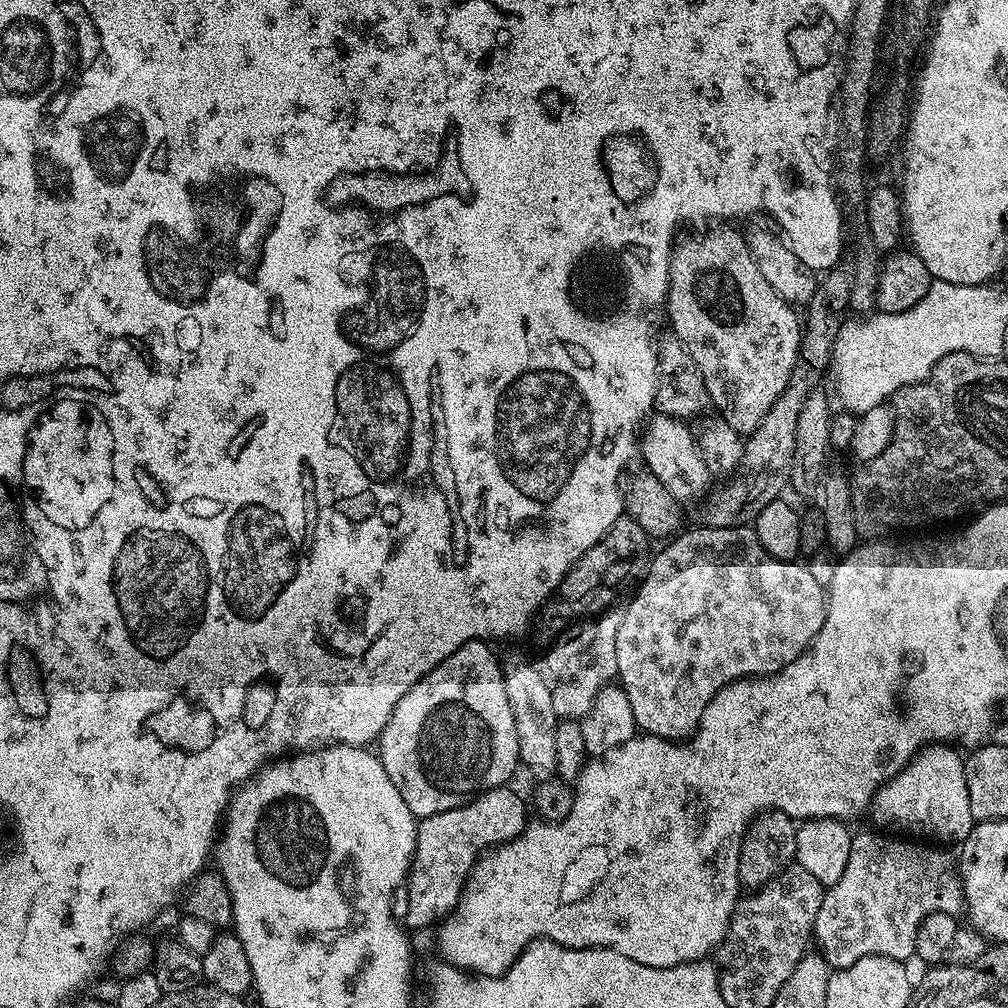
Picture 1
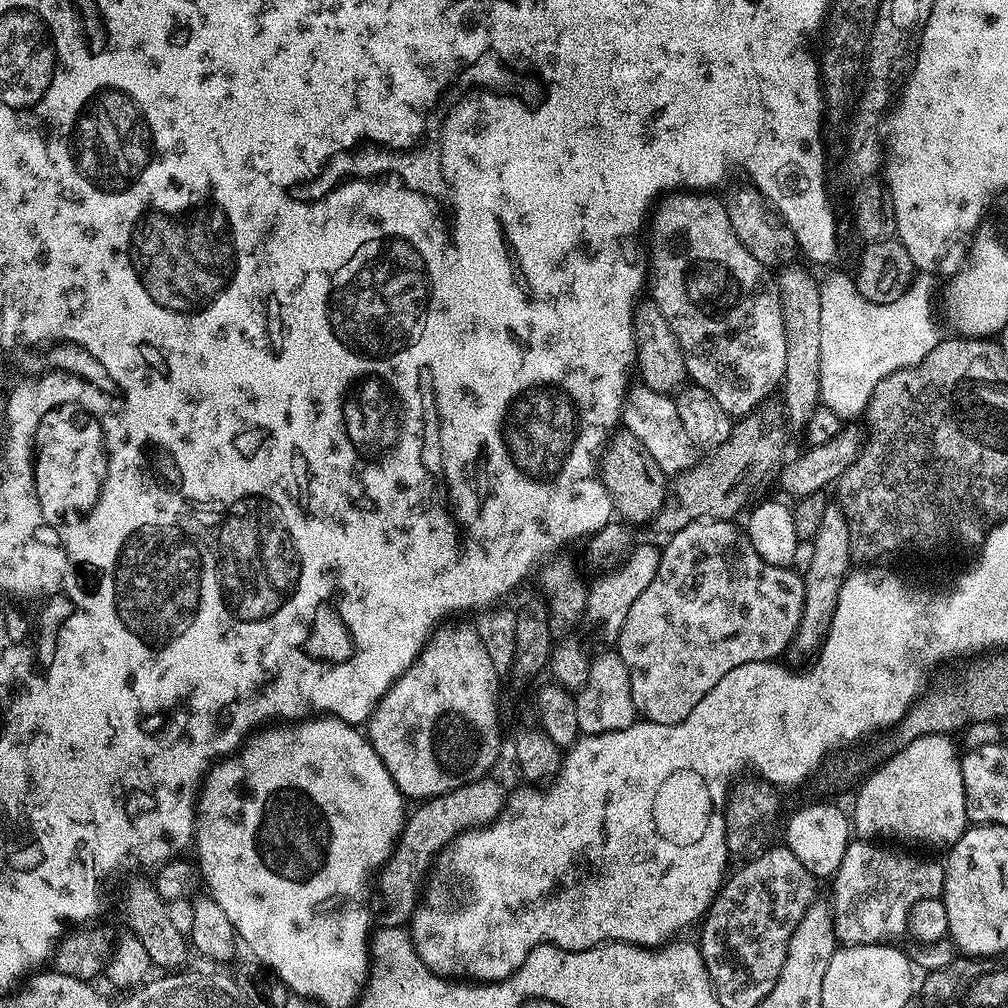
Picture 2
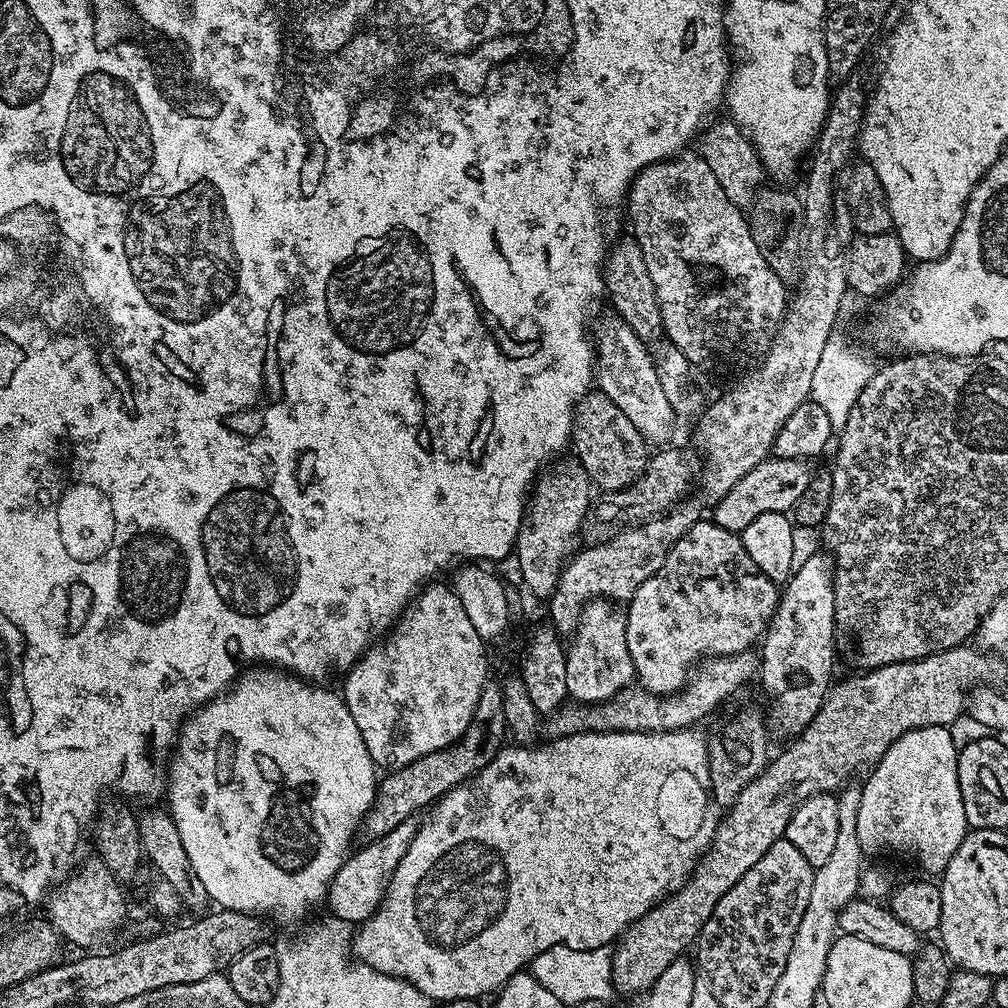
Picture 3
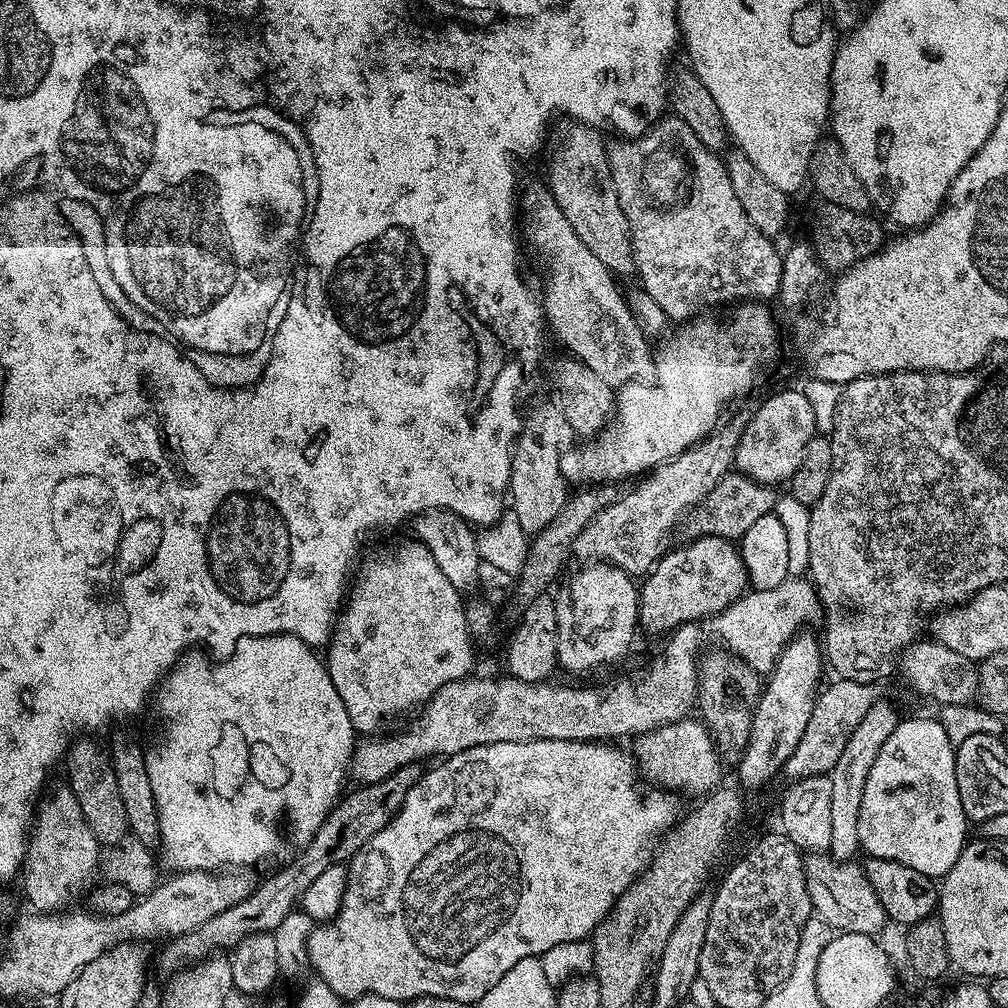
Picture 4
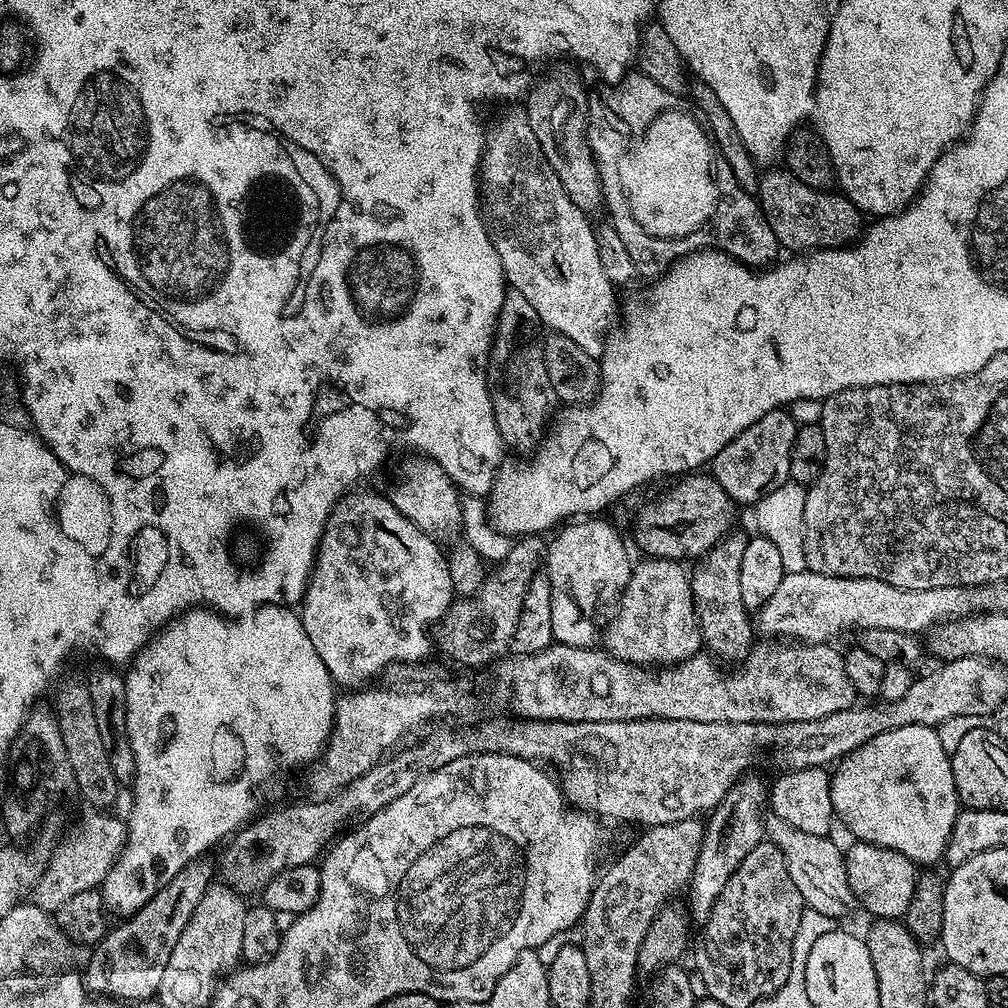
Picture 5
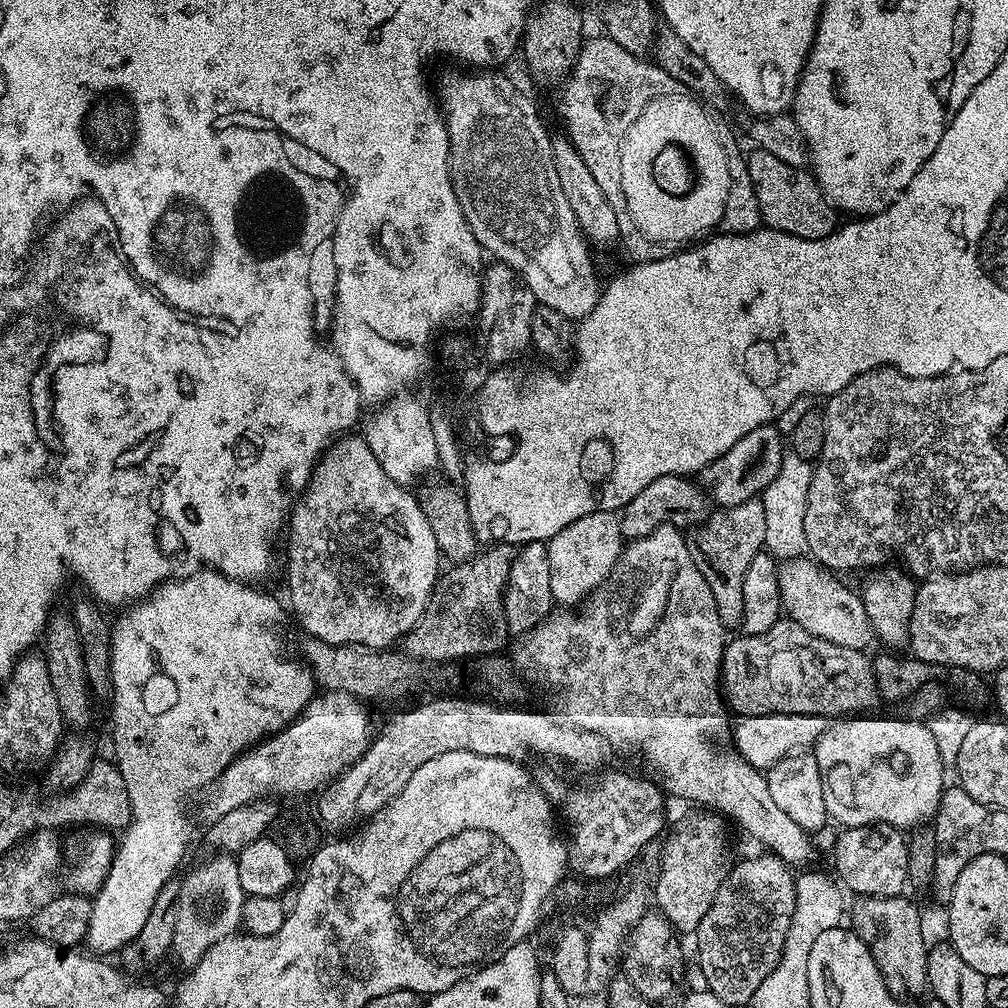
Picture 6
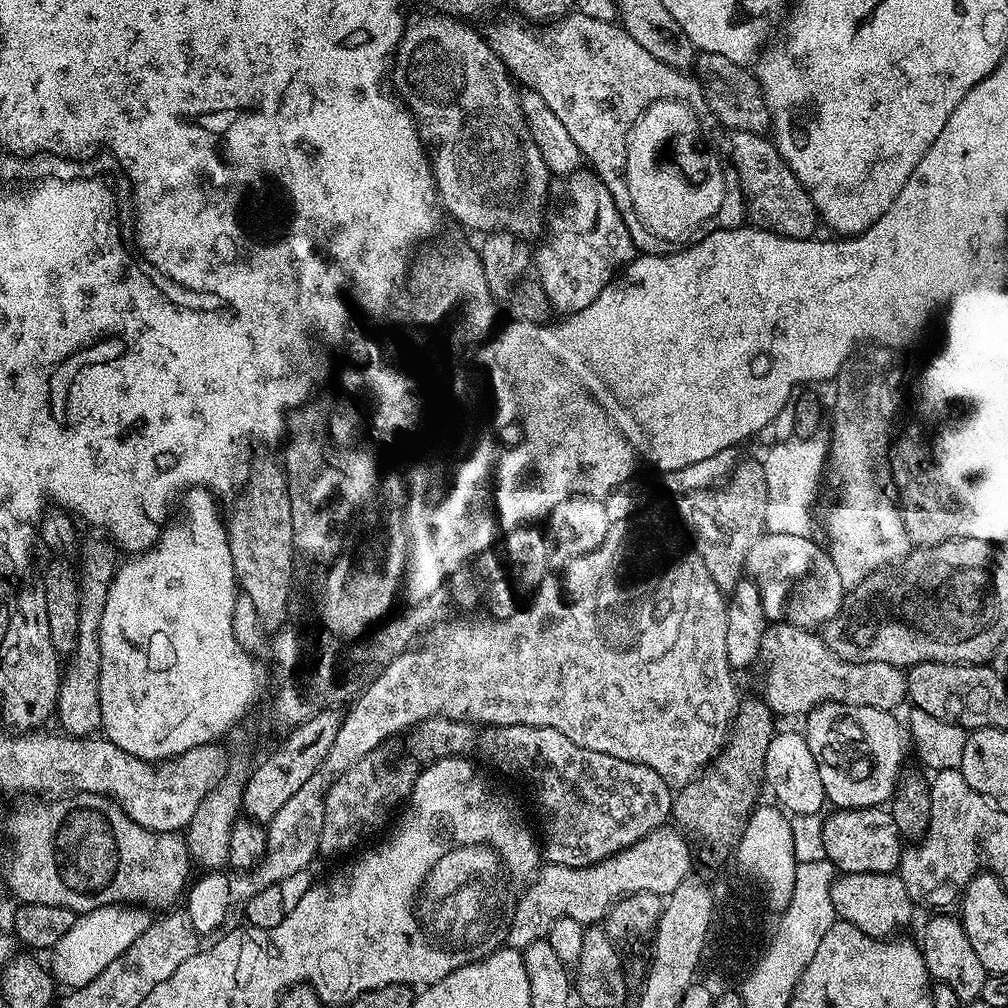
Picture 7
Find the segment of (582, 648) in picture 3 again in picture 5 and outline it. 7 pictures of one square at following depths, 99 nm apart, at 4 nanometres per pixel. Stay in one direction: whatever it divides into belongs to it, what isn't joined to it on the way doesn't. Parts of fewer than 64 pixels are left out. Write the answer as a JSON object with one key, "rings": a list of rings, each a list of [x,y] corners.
{"rings":[[[580,518],[575,522],[565,523],[551,537],[553,540],[550,540],[547,545],[546,575],[552,591],[550,626],[552,627],[552,639],[557,644],[578,646],[579,648],[593,647],[603,637],[620,596],[632,577],[634,560],[628,557],[628,548],[624,545],[619,530],[600,519],[604,518]]]}

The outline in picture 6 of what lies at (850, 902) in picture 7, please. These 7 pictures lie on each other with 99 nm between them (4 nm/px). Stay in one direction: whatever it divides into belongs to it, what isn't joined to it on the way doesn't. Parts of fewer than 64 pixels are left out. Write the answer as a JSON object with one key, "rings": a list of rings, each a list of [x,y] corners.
{"rings":[[[901,894],[899,896],[861,896],[855,902],[856,905],[851,905],[850,920],[852,916],[851,927],[854,929],[856,935],[862,938],[862,942],[866,942],[866,946],[872,951],[874,962],[878,966],[878,970],[884,976],[884,981],[888,984],[888,991],[893,994],[907,994],[909,997],[916,996],[920,991],[925,991],[928,988],[928,949],[930,947],[929,941],[924,941],[924,924],[920,921],[920,908],[912,900],[907,900],[907,895]]]}

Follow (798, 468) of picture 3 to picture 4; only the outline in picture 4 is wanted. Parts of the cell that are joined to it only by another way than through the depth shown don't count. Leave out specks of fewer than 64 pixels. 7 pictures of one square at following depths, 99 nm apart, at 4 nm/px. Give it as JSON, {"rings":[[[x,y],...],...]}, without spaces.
{"rings":[[[733,470],[728,475],[723,476],[706,494],[706,498],[701,504],[697,504],[694,511],[687,517],[688,536],[717,536],[723,540],[739,541],[741,536],[758,522],[758,518],[769,515],[773,511],[778,499],[778,492],[775,487],[760,484],[756,480],[751,480],[748,476],[742,476]]]}

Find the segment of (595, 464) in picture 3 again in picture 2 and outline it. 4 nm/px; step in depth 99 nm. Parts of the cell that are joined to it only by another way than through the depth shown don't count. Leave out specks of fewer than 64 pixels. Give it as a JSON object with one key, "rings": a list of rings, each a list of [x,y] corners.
{"rings":[[[616,430],[607,437],[598,457],[598,475],[610,494],[615,515],[629,525],[644,524],[656,517],[664,505],[666,474],[650,458],[650,450],[627,430]]]}

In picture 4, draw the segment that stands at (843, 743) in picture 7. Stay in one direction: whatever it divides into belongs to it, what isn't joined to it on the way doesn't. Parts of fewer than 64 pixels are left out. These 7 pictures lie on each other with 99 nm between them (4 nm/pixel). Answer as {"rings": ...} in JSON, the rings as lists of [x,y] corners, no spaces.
{"rings":[[[901,719],[900,724],[879,750],[866,777],[858,815],[858,838],[861,849],[864,852],[868,851],[867,855],[871,858],[902,862],[902,866],[910,866],[910,870],[918,870],[918,874],[943,878],[962,854],[969,839],[968,827],[970,821],[962,810],[962,798],[958,798],[956,750],[946,738],[946,732],[939,719]]]}

